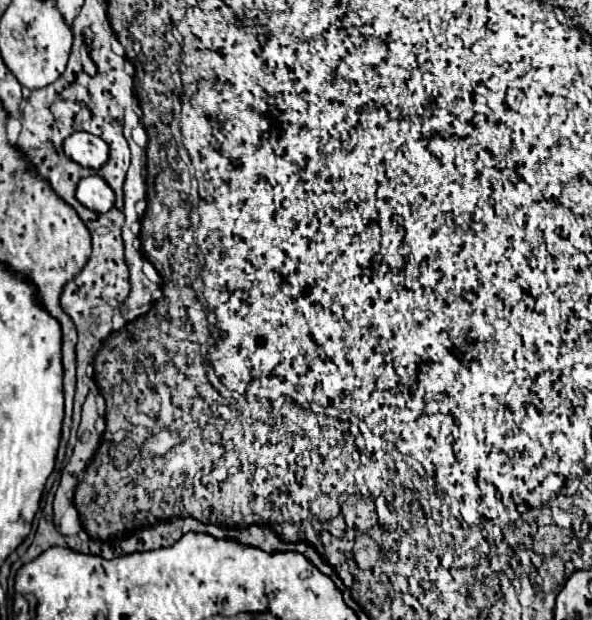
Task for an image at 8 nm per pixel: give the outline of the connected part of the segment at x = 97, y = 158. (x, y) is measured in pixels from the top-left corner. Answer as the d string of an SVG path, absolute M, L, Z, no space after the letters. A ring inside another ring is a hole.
M72 133L64 141L64 153L88 169L100 169L108 161L108 145L92 133Z

